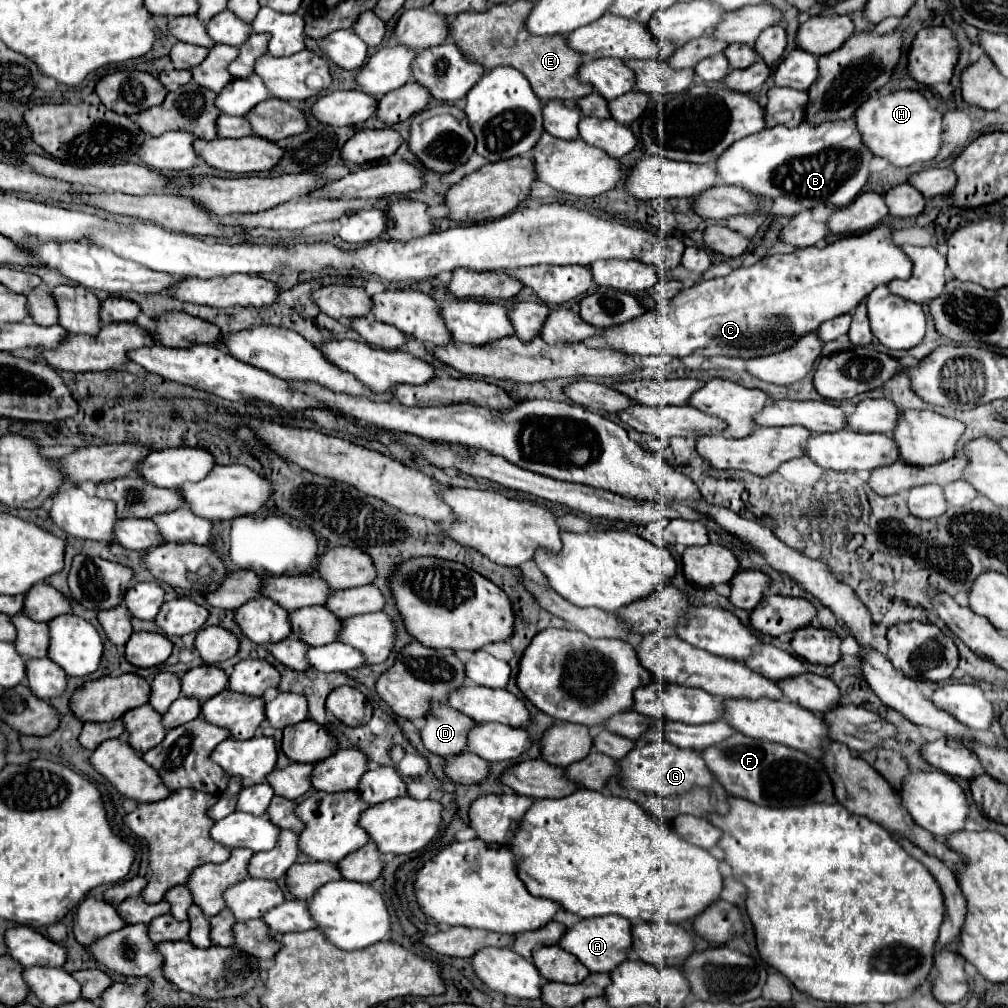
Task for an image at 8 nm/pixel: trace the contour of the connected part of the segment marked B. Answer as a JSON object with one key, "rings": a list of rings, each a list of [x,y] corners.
{"rings":[[[852,118],[824,122],[816,128],[802,122],[796,128],[764,128],[734,142],[720,154],[720,160],[716,160],[716,172],[722,184],[740,186],[758,198],[776,198],[784,194],[796,198],[808,210],[820,204],[844,208],[864,188],[872,158]]]}

